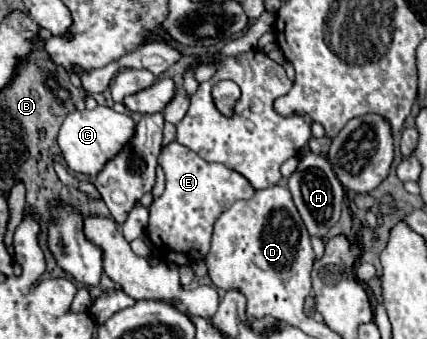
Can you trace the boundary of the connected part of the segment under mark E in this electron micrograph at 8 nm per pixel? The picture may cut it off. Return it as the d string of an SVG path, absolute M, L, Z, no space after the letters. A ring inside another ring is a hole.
M181 143L165 147L159 155L159 165L165 171L165 191L149 205L147 237L151 247L161 261L175 263L179 267L195 261L195 249L197 259L205 259L217 217L237 199L251 199L255 189L237 171L231 171L221 163L207 163Z

